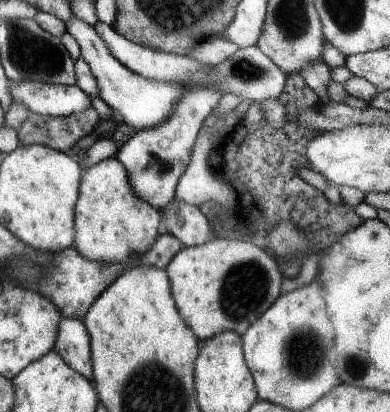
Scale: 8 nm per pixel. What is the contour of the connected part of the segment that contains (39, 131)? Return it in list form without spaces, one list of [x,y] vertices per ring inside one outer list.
[[[94,107],[62,117],[30,112],[17,134],[22,145],[43,145],[69,153],[77,141],[94,131],[98,122],[99,115]]]

